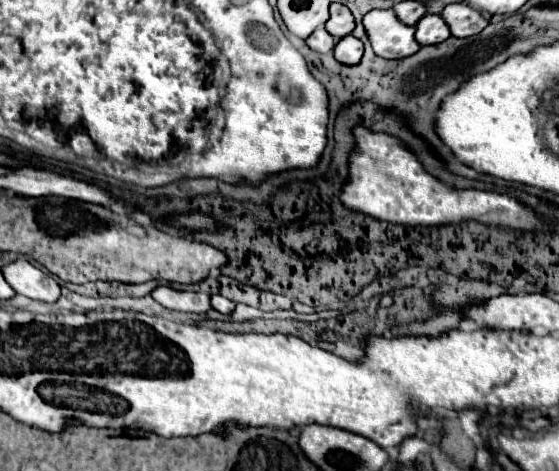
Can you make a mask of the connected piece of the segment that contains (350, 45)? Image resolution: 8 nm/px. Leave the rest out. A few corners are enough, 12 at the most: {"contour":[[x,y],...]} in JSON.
{"contour":[[354,35],[342,37],[334,57],[344,65],[362,59],[362,41]]}

